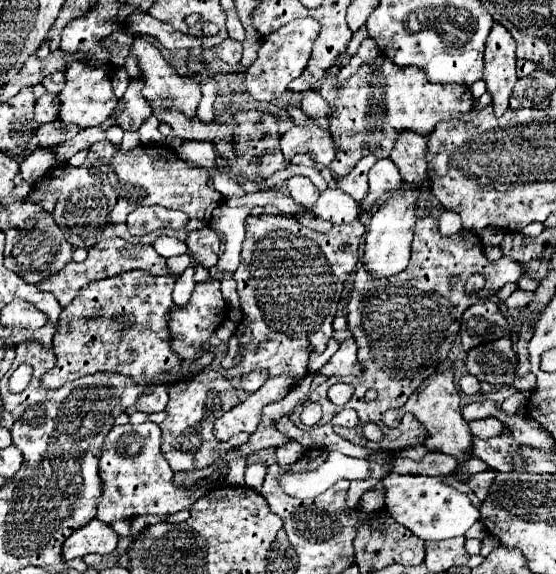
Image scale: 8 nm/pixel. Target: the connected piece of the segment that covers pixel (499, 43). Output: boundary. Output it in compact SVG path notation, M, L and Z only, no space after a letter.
M499 23L493 25L487 43L485 43L485 71L483 81L487 83L487 91L493 95L495 115L503 115L509 107L509 97L513 85L517 83L515 75L515 39L505 27Z

